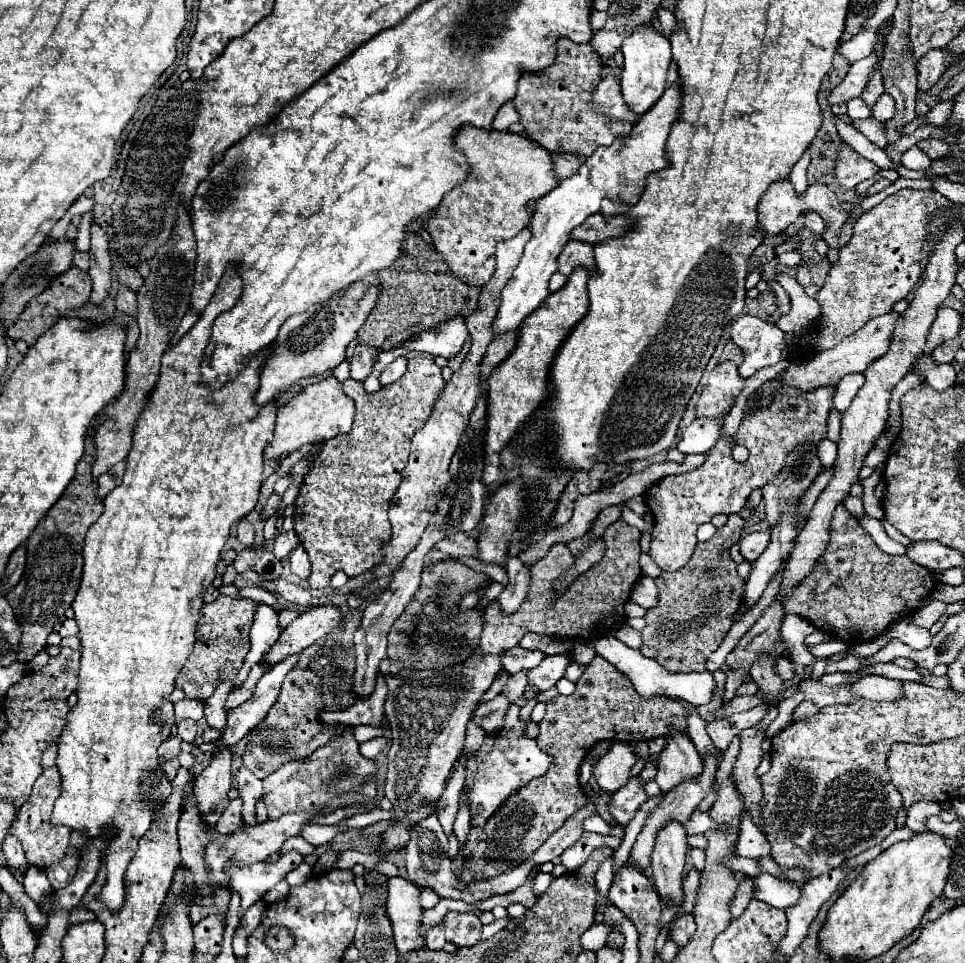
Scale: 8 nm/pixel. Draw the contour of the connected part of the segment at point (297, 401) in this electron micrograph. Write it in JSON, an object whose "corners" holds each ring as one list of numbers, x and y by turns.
{"corners":[[326,376,324,380,308,386,288,404,278,408,274,438,264,448,264,458,266,460,280,458,294,450,300,450,306,444,344,434,352,428,352,422,354,422,354,400,342,392,342,384,334,376]]}

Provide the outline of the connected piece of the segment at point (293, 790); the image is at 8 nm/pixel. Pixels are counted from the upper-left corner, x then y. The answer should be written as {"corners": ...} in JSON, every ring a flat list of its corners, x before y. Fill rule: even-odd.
{"corners":[[346,726,338,736,334,736,326,746,314,750,308,758,302,758,302,760,290,760,286,764,282,764,278,770,274,770,270,776,266,776,262,782,266,786,266,792,264,792,264,802,266,802,266,808,268,808,268,818,276,820,282,816,282,814,290,814,290,812,312,812,316,810,318,806,324,806,328,804,330,800,334,800,336,796,344,796,344,794,360,794,367,805,355,805,348,808,340,808,337,815,334,815,336,819,331,821,321,821,322,819,310,819,309,822,314,822,318,825,334,825,354,816,354,814,362,814,362,812,370,812,376,808,376,784,366,784,366,776,368,774,374,774,376,772,376,764,374,760,368,760,360,754,358,750,358,742,354,738,354,728,352,726],[342,766,348,766,348,768,354,768,354,774,352,778,342,778,342,780,334,780,334,772,338,772,338,768]]}

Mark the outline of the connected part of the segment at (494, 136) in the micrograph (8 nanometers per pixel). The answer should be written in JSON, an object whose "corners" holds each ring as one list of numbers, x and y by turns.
{"corners":[[472,124,458,128,454,146,466,156,470,174,464,182,454,186,444,202,426,218,426,228,432,244,450,270,466,284,482,286,494,272,494,250,502,240,510,240,522,228,530,226,530,210,526,204,538,200,558,180,552,172,550,154,538,144,514,132,482,130]]}

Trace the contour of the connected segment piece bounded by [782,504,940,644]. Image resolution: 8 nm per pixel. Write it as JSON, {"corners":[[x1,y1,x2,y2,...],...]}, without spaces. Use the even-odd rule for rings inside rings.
{"corners":[[838,504,824,554,792,594,782,596,782,606,786,614,804,616,832,638,860,644,882,636,896,620,914,614,940,584,938,576,940,572,918,566,906,556,882,552,846,506]]}

